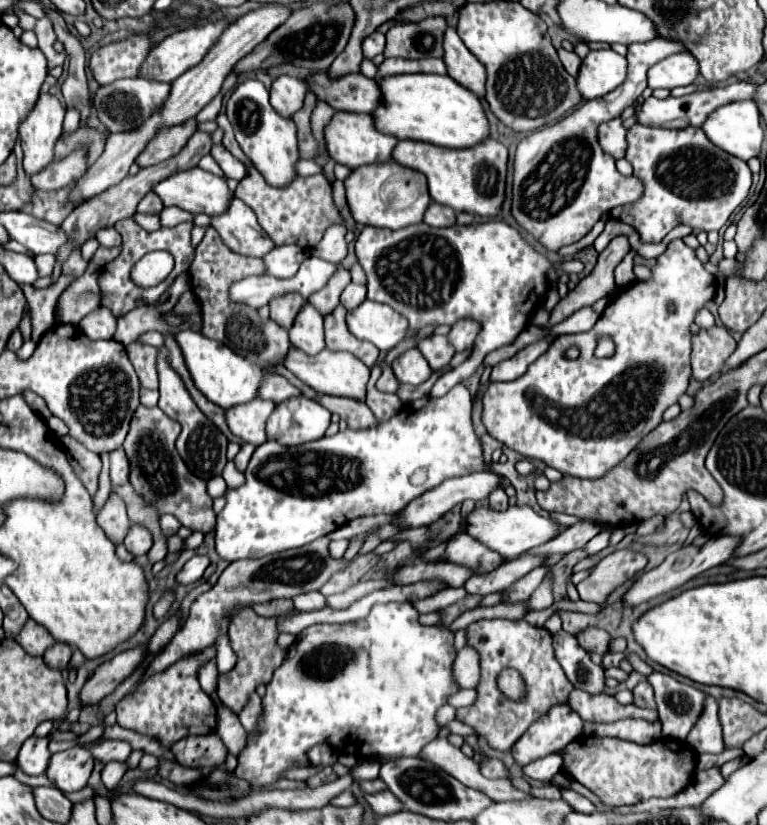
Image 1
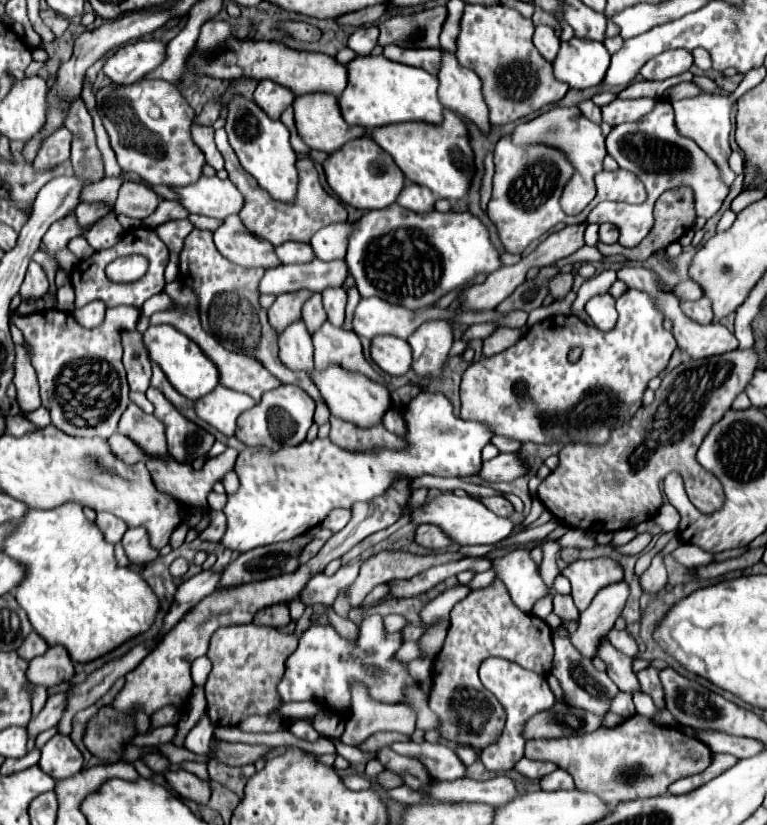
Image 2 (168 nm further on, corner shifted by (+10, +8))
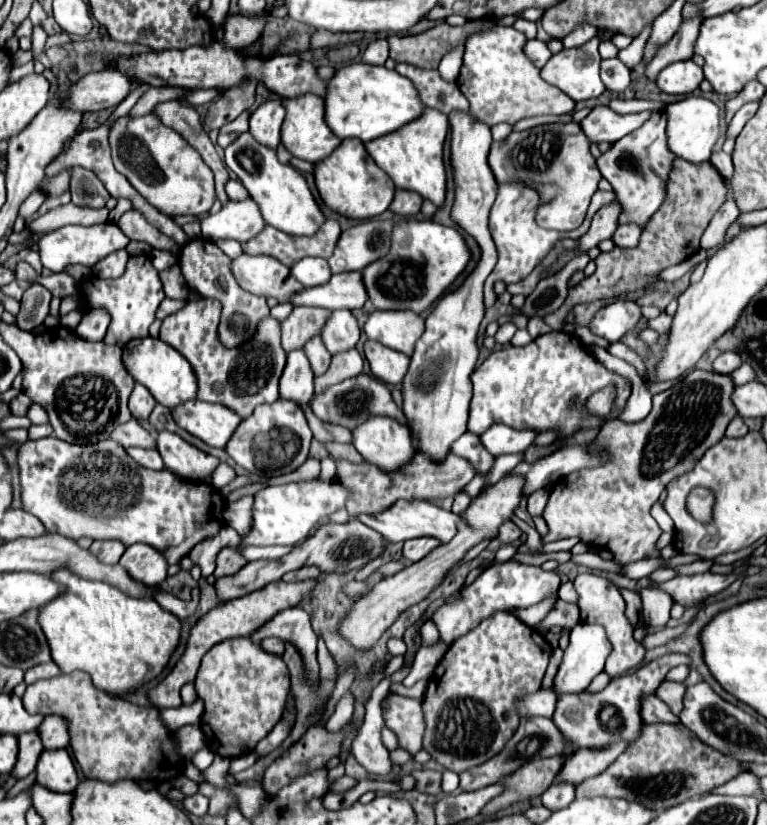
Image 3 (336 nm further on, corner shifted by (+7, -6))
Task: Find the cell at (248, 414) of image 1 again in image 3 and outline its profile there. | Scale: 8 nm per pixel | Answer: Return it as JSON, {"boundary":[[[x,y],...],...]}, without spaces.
{"boundary":[[[190,401],[172,411],[174,421],[188,431],[190,435],[202,439],[210,447],[224,449],[230,441],[236,427],[242,423],[242,417],[230,411],[226,405],[220,403],[206,403],[206,401]]]}

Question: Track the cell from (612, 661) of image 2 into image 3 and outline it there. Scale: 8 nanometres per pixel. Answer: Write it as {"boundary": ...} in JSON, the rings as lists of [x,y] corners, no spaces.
{"boundary":[[[644,695],[640,703],[640,715],[644,723],[678,723],[678,717],[656,695]]]}

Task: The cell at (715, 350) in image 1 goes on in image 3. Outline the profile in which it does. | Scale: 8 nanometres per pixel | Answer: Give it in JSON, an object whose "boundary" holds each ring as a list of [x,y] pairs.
{"boundary":[[[724,351],[724,353],[720,353],[720,355],[716,357],[716,361],[714,361],[714,371],[728,375],[728,373],[732,373],[734,369],[738,369],[740,365],[742,365],[742,359],[740,359],[734,351]]]}

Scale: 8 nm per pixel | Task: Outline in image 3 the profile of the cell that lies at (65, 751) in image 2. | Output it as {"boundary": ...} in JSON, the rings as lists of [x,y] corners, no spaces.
{"boundary":[[[66,749],[42,751],[36,773],[36,781],[40,785],[58,793],[72,793],[80,783],[76,767]]]}

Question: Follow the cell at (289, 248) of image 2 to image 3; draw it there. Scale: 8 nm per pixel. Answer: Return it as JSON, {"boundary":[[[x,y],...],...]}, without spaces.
{"boundary":[[[320,257],[300,259],[298,263],[294,263],[294,265],[290,267],[290,273],[292,273],[304,287],[322,285],[322,283],[326,283],[326,281],[332,277],[326,259],[320,259]]]}

